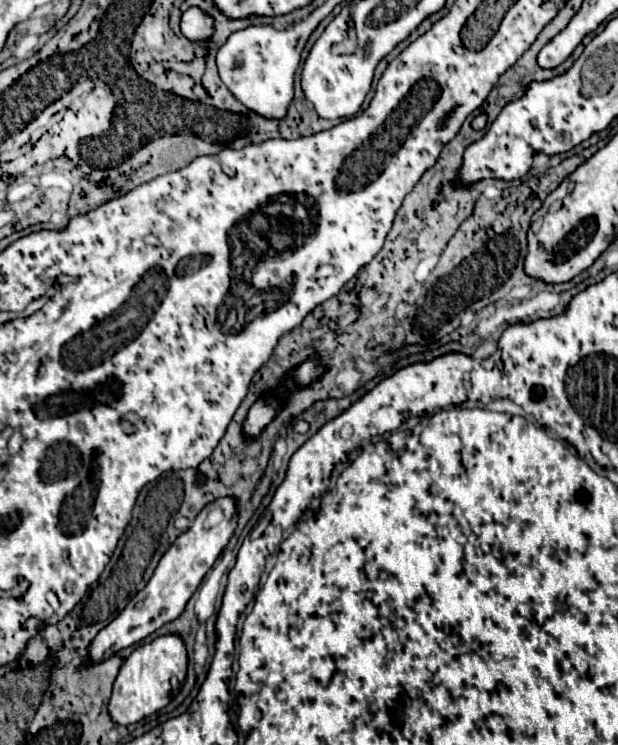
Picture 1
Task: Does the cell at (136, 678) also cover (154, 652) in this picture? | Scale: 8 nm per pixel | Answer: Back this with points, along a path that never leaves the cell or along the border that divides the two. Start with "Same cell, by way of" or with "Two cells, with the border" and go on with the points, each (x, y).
Same cell, by way of (140, 683)

